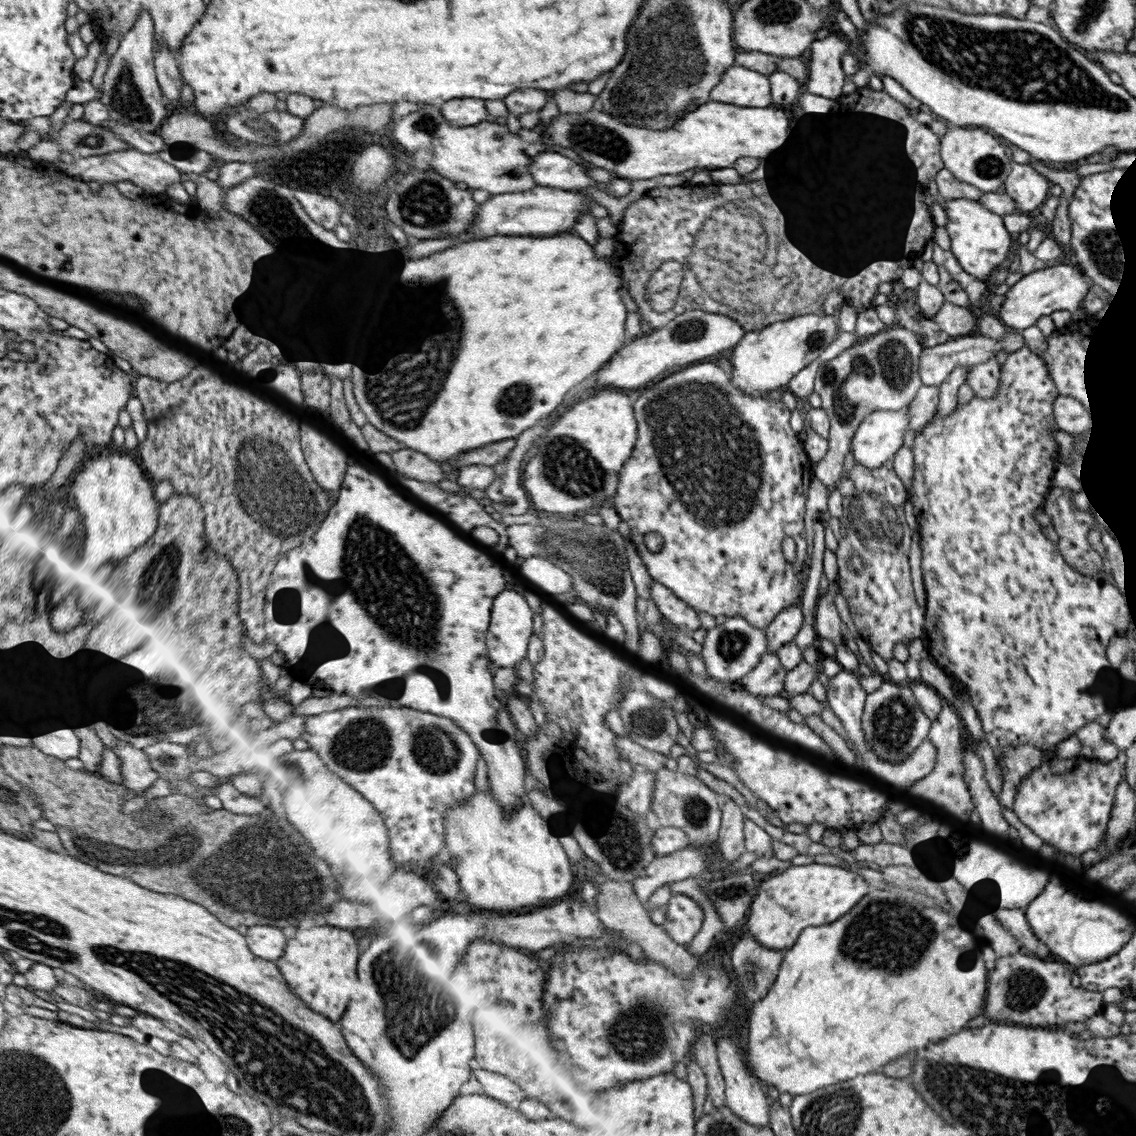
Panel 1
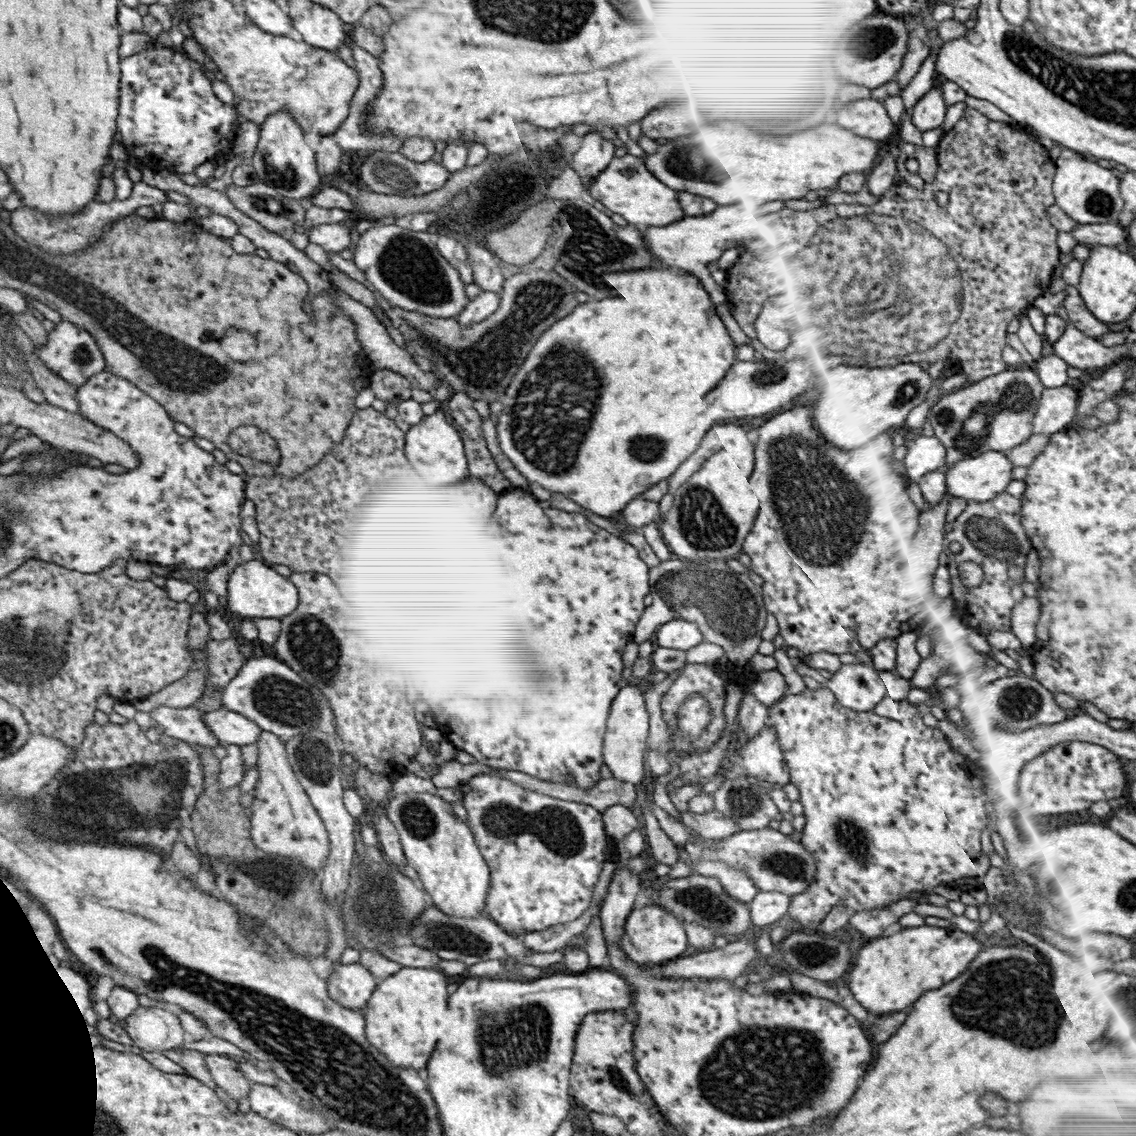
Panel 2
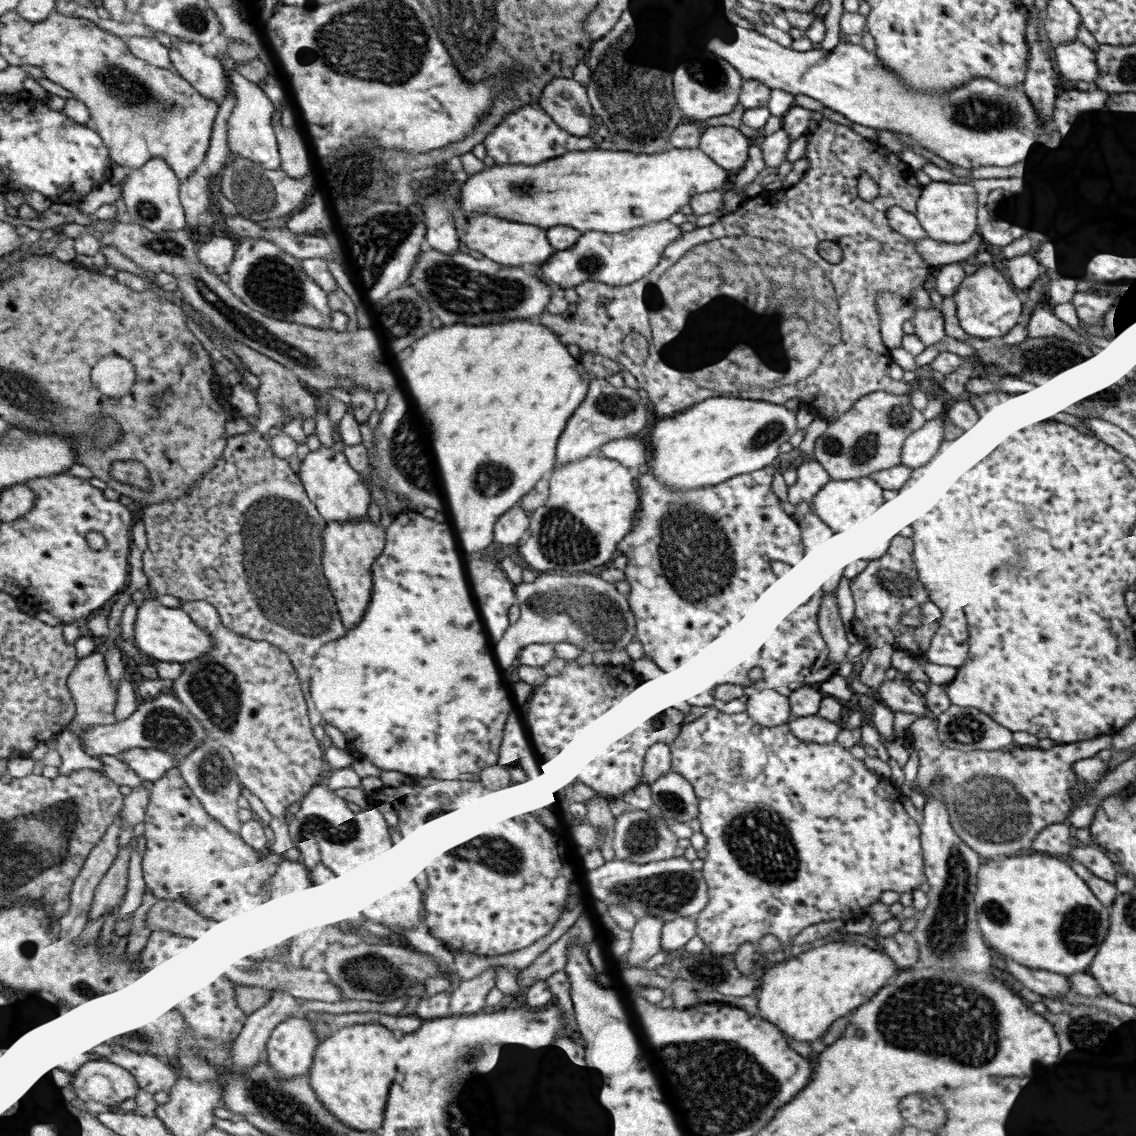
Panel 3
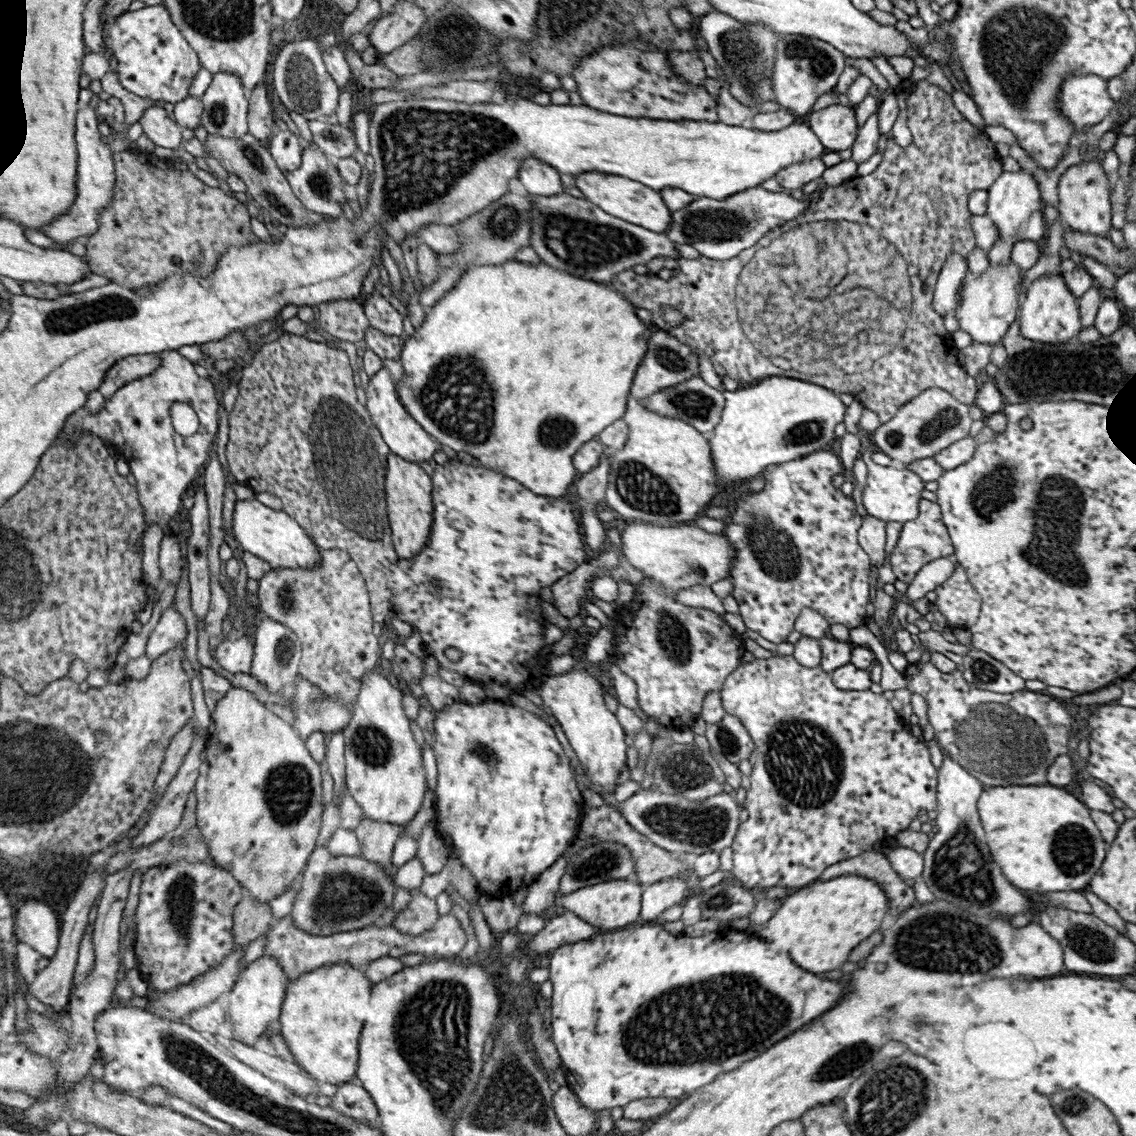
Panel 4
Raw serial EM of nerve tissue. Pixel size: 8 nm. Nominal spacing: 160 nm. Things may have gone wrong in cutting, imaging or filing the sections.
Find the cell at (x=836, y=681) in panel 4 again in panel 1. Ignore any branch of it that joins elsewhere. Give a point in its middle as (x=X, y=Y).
(x=768, y=676)

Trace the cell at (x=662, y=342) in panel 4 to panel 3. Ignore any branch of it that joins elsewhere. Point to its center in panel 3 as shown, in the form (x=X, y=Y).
(x=607, y=414)

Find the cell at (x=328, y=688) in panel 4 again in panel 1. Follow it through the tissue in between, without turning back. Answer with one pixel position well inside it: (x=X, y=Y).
(x=173, y=584)

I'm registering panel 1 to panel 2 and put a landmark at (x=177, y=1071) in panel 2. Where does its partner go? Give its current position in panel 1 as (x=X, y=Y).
(x=103, y=1030)

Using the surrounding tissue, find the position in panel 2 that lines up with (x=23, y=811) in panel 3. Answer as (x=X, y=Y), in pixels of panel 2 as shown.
(x=125, y=771)

